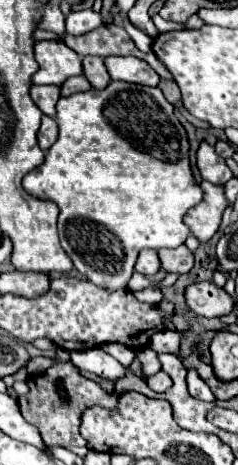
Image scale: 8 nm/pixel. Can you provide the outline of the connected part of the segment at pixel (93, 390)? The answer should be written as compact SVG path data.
M53 363L43 375L35 377L33 383L37 389L27 393L27 405L21 407L21 415L41 431L41 437L47 445L85 447L87 441L79 433L81 413L91 405L103 405L107 409L113 409L117 405L117 395L107 393L97 383L81 377L79 369L71 363Z

